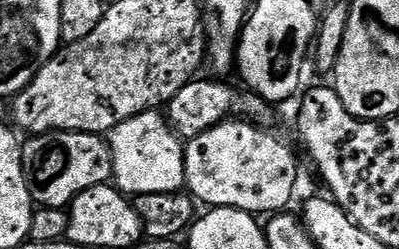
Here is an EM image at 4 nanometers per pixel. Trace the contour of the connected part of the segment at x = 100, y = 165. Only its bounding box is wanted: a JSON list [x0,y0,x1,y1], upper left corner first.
[22,130,111,210]

